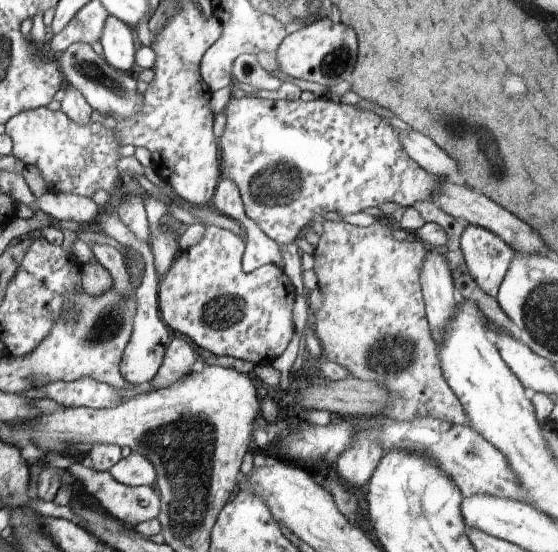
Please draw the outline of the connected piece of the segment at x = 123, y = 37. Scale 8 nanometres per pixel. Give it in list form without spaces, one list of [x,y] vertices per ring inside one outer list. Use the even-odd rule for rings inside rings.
[[[108,16],[100,44],[104,48],[103,58],[116,70],[131,72],[136,70],[135,29],[128,27],[122,20]]]

